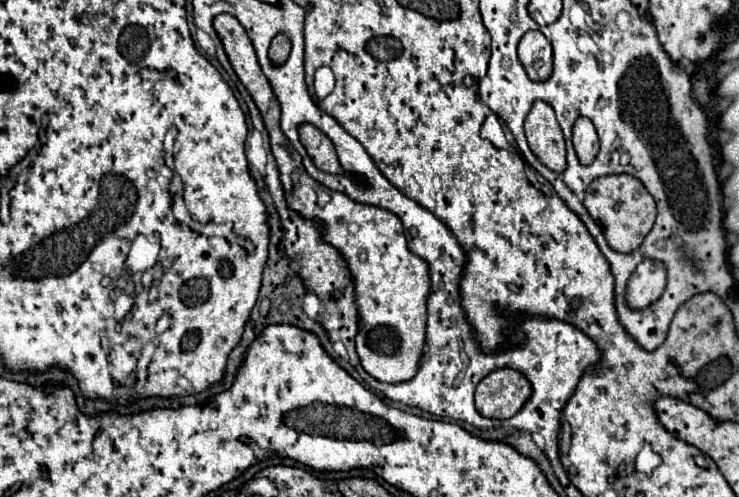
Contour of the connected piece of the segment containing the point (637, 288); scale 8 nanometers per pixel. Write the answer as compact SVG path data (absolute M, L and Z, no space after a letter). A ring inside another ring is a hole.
M643 259L633 271L627 285L627 303L633 309L645 309L665 291L667 271L661 261Z

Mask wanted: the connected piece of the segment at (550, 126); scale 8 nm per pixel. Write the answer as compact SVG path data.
M535 101L525 119L525 135L535 157L555 173L567 167L567 151L561 127L557 125L555 111L545 101Z

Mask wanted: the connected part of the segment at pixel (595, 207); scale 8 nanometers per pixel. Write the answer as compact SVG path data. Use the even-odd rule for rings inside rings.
M627 173L621 175L605 175L595 179L587 189L585 189L585 199L583 199L587 211L591 217L603 227L607 243L621 251L621 253L631 253L635 251L645 235L651 231L655 223L655 199L649 195L645 185Z

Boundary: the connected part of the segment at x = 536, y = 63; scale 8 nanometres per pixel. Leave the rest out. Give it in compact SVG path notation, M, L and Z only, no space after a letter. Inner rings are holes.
M527 31L519 41L519 61L525 67L529 79L543 81L553 71L551 43L541 31Z

